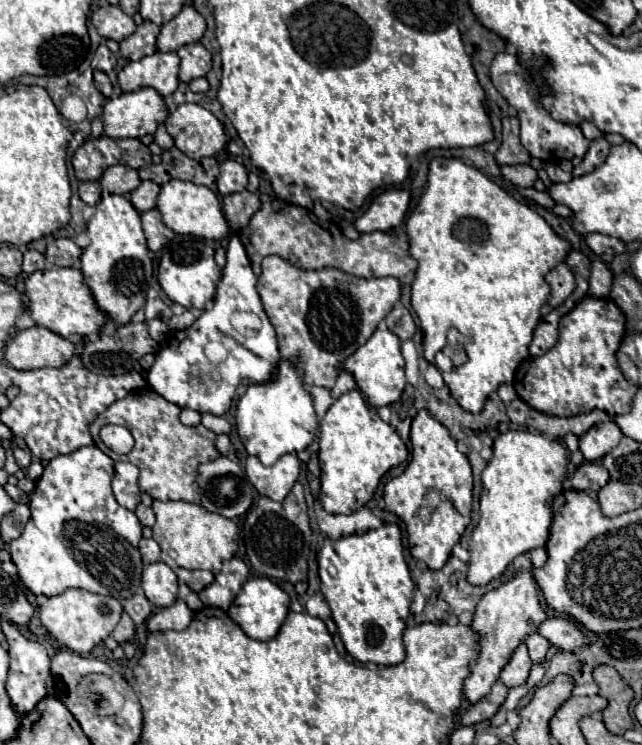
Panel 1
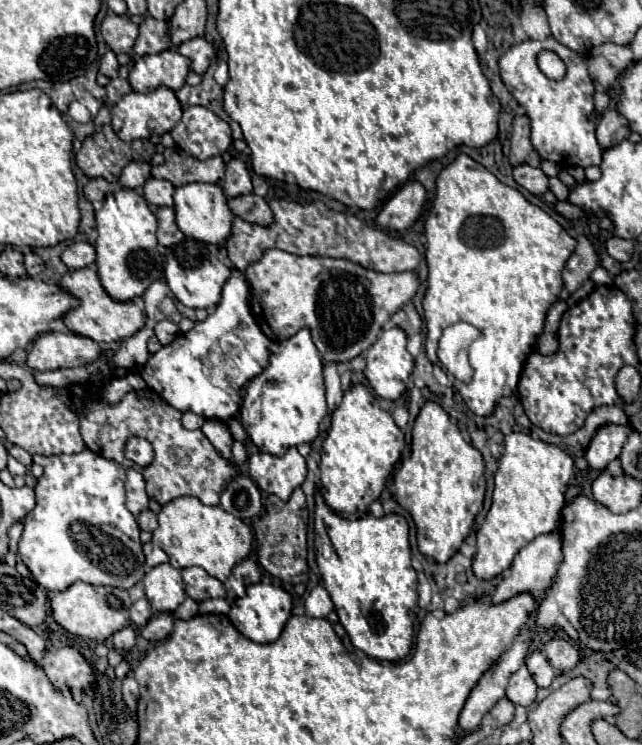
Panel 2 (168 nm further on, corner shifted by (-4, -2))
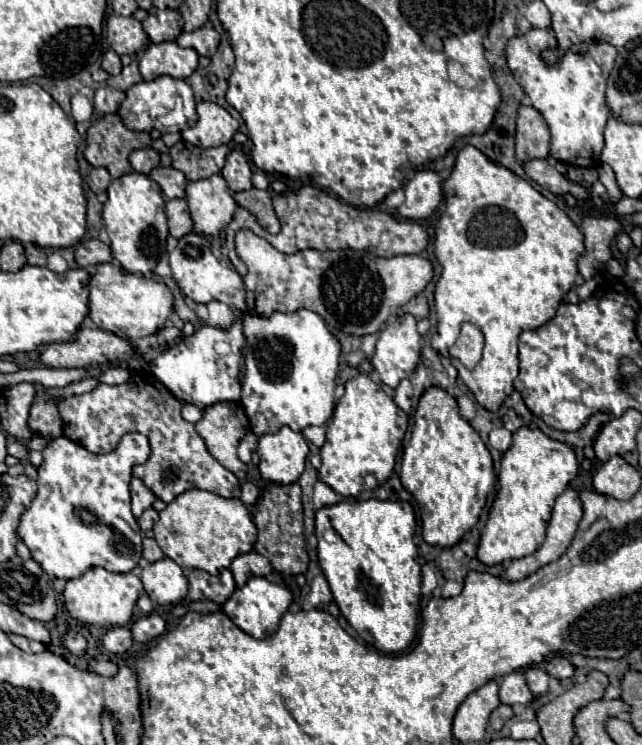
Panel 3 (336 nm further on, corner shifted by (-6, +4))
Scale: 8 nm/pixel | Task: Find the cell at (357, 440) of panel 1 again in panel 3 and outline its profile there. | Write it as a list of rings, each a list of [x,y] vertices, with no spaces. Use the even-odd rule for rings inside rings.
[[[358,374],[346,382],[346,392],[334,408],[334,418],[320,450],[320,480],[324,480],[324,484],[344,498],[358,498],[374,492],[392,474],[406,428],[408,416],[394,404],[390,396],[386,396],[382,386],[374,384],[368,374]]]

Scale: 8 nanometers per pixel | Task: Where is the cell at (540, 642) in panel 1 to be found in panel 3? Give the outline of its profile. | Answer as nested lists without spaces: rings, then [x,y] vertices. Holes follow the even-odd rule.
[[[532,666],[532,668],[528,668],[524,674],[526,674],[528,688],[530,688],[530,692],[532,692],[534,696],[540,696],[540,694],[546,694],[546,692],[548,692],[548,680],[550,680],[548,672],[544,672],[544,670],[538,668],[538,666]]]

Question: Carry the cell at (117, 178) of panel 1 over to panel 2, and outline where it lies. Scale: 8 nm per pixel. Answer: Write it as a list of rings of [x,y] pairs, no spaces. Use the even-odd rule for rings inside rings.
[[[130,162],[120,176],[120,184],[124,188],[134,188],[134,190],[142,190],[144,182],[150,178],[150,170],[152,164],[150,162]]]

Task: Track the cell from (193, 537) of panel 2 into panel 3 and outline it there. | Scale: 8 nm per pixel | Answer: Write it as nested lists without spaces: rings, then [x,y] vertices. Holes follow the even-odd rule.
[[[186,490],[172,500],[154,526],[154,538],[168,558],[182,568],[200,568],[208,574],[220,574],[230,562],[256,544],[256,524],[248,508],[238,498],[220,498],[206,490]]]

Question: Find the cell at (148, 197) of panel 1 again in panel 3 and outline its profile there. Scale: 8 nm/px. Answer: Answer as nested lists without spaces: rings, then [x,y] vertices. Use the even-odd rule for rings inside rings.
[[[158,166],[148,176],[160,186],[160,190],[162,190],[162,194],[166,198],[184,198],[186,178],[184,178],[184,174],[180,170]]]

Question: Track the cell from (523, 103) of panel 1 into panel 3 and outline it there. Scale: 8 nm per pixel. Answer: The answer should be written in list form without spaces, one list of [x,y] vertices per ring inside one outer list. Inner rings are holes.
[[[532,28],[522,36],[514,36],[506,46],[506,60],[512,76],[530,96],[532,106],[544,116],[550,130],[550,156],[570,166],[598,166],[604,148],[604,128],[610,118],[606,106],[606,80],[616,60],[612,44],[574,44],[558,66],[546,66],[540,50],[556,46],[556,36],[550,28]]]

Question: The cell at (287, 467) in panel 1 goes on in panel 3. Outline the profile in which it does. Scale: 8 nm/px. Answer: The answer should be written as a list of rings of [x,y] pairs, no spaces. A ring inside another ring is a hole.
[[[284,426],[276,434],[260,436],[258,454],[262,478],[274,484],[294,484],[304,472],[308,444],[300,432]]]

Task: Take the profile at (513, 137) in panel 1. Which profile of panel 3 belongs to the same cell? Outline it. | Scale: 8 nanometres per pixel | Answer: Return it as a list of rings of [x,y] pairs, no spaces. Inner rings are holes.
[[[520,106],[516,118],[516,158],[520,162],[546,158],[548,148],[550,134],[542,114],[532,106]]]

